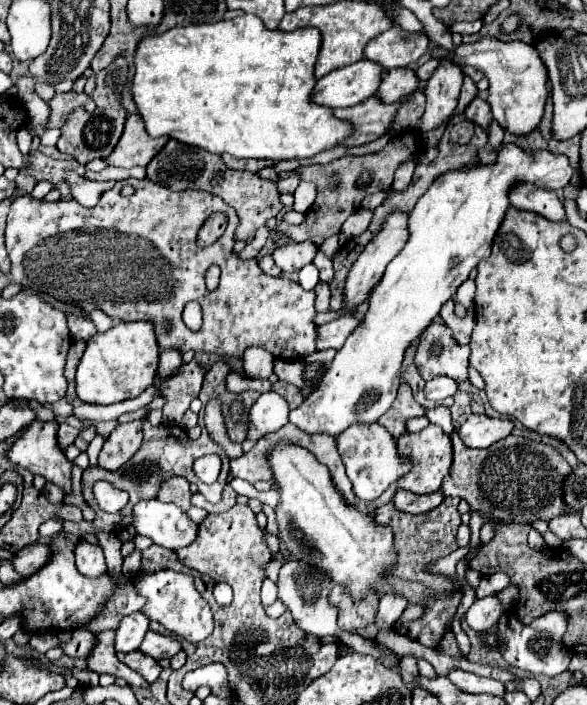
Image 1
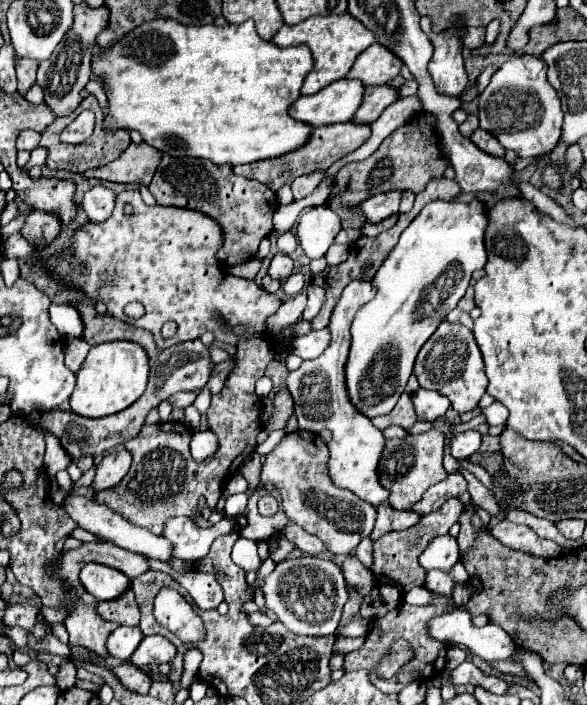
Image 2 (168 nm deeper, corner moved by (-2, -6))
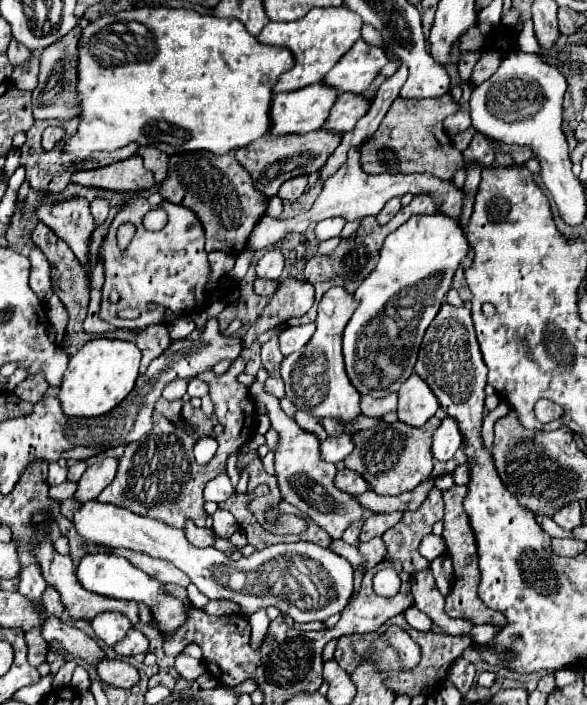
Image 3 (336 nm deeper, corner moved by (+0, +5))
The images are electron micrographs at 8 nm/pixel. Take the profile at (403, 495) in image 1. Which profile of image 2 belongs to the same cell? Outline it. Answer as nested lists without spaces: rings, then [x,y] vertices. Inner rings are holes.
[[[382,504],[378,508],[378,518],[376,518],[376,526],[370,534],[372,540],[378,540],[380,536],[384,536],[386,532],[392,530],[406,530],[412,528],[416,522],[420,520],[420,514],[416,512],[408,512],[408,510],[392,510],[388,504]]]

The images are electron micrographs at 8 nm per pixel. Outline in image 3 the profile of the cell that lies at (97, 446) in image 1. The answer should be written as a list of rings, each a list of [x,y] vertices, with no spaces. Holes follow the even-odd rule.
[[[64,481],[60,485],[52,485],[50,487],[50,497],[58,499],[58,501],[64,501],[68,497],[72,497],[76,491],[76,481]]]

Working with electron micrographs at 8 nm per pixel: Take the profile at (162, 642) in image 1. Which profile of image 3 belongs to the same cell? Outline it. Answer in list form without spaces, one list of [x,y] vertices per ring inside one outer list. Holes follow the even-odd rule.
[[[130,629],[130,633],[118,645],[114,645],[114,651],[118,655],[134,657],[134,655],[140,655],[140,653],[148,653],[148,647],[150,647],[148,637],[138,629]]]

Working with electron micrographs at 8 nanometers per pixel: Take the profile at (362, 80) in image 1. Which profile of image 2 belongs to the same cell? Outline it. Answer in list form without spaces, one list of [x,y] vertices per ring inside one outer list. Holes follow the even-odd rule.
[[[338,80],[312,96],[300,96],[288,114],[312,128],[348,122],[360,106],[364,86],[358,80]]]

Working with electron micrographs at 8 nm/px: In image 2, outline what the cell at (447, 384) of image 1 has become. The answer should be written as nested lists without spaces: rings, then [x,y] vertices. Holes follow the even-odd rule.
[[[418,388],[412,394],[412,404],[414,404],[416,418],[420,422],[434,422],[440,416],[444,416],[444,412],[450,408],[450,404],[448,404],[448,400],[444,400],[444,396],[436,394],[436,392],[428,392],[424,388]]]

